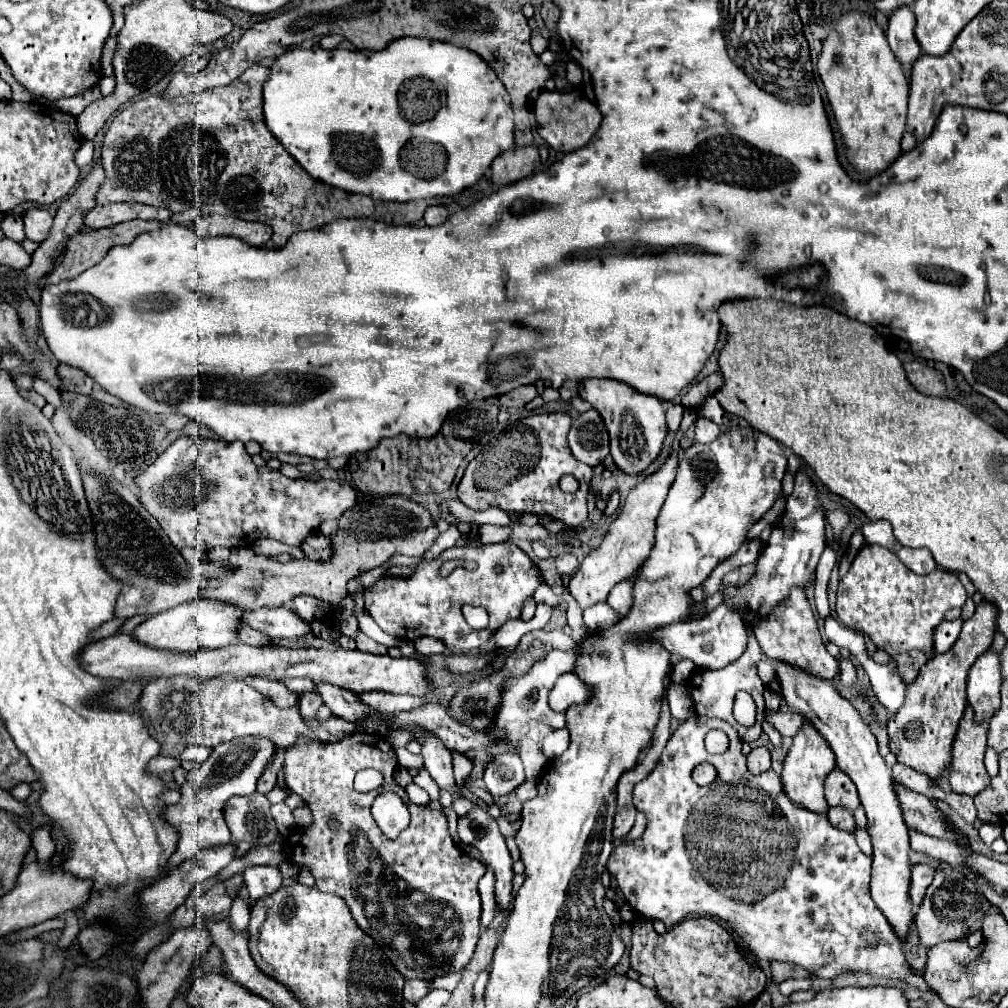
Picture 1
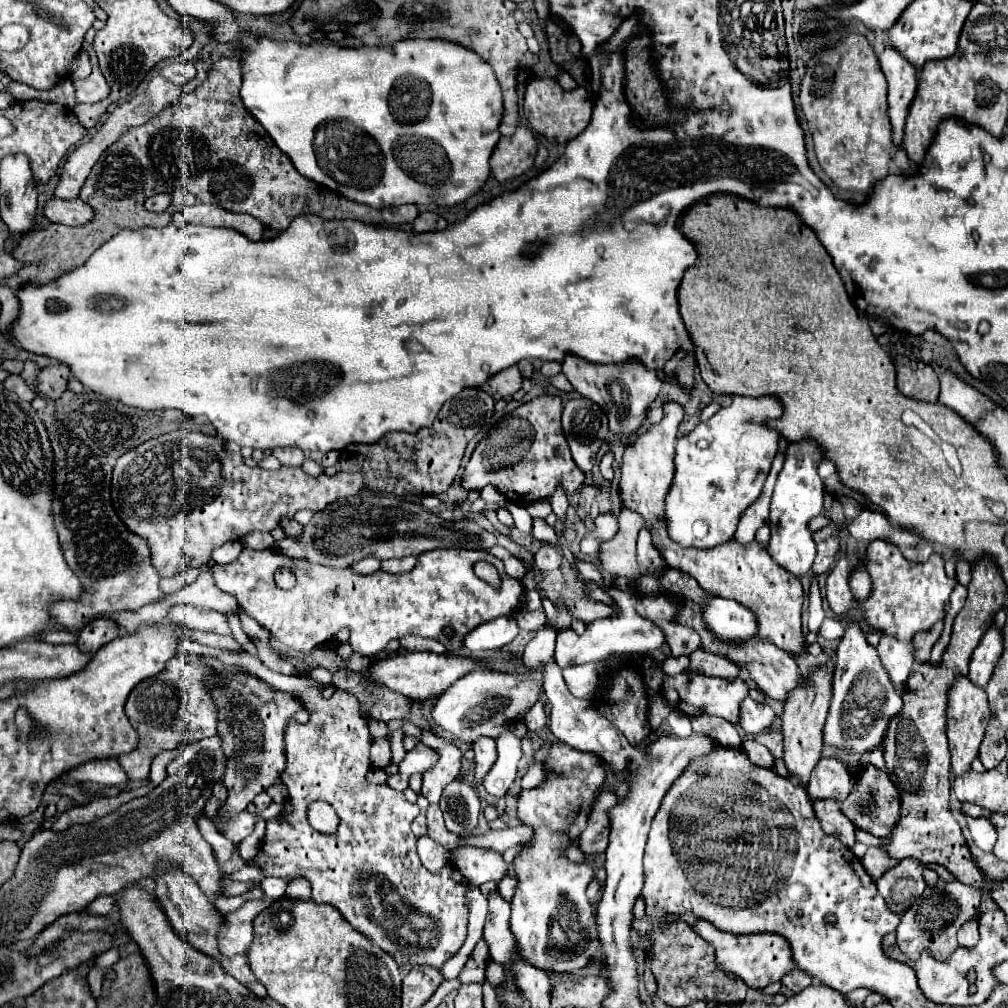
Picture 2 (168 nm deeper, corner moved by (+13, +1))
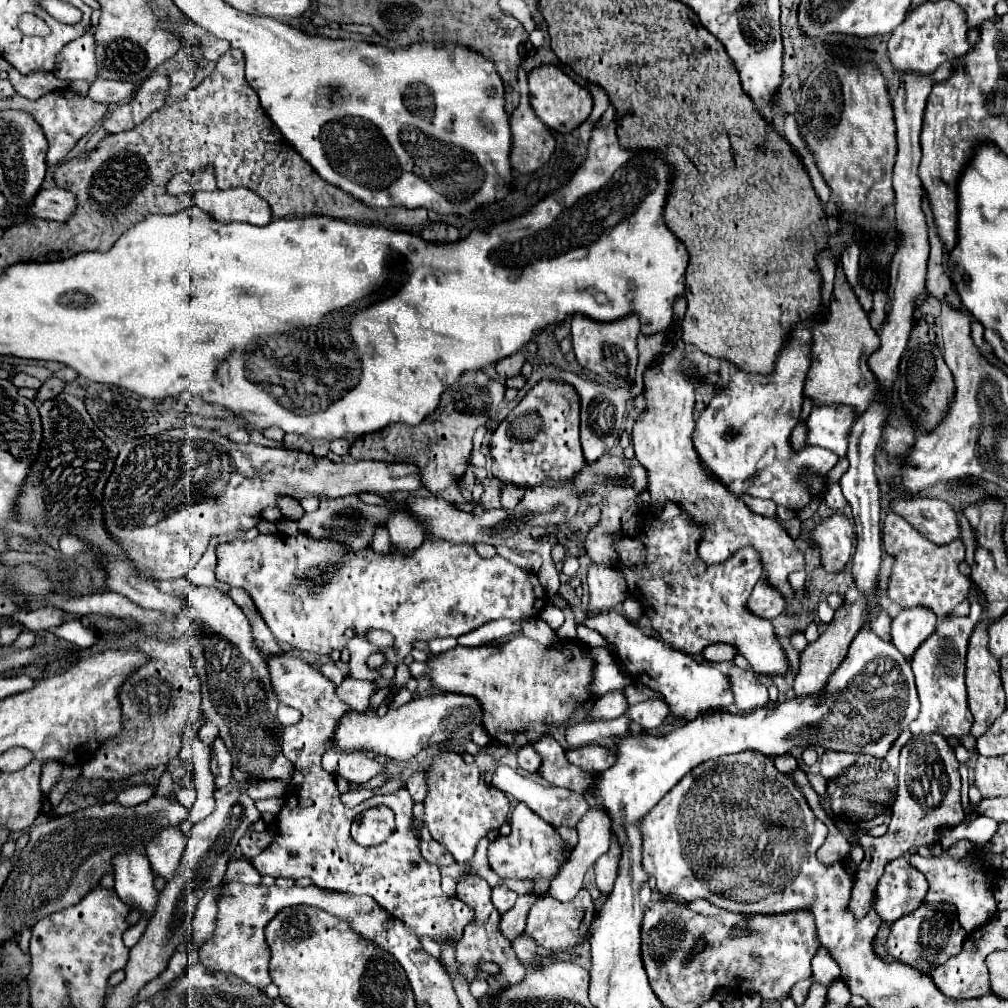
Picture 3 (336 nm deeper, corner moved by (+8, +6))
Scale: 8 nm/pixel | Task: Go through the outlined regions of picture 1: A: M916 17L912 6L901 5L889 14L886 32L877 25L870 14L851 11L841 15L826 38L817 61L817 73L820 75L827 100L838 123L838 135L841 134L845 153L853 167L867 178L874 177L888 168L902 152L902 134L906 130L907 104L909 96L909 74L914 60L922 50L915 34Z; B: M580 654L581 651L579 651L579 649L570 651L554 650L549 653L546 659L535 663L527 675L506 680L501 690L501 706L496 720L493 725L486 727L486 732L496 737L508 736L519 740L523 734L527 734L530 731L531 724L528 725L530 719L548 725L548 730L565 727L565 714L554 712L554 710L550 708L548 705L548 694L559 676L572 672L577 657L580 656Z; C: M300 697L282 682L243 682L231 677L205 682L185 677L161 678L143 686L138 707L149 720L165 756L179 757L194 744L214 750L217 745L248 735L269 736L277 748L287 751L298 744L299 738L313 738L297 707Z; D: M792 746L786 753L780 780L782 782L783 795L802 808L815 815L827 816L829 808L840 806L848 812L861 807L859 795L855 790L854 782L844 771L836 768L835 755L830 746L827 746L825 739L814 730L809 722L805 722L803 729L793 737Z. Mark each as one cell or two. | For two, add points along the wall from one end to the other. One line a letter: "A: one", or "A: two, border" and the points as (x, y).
A: two, border (885, 32), (887, 43), (907, 76)
B: one
C: two, border (249, 681), (254, 688), (277, 706), (296, 706)
D: two, border (835, 768), (825, 777), (823, 784), (823, 795), (829, 807)

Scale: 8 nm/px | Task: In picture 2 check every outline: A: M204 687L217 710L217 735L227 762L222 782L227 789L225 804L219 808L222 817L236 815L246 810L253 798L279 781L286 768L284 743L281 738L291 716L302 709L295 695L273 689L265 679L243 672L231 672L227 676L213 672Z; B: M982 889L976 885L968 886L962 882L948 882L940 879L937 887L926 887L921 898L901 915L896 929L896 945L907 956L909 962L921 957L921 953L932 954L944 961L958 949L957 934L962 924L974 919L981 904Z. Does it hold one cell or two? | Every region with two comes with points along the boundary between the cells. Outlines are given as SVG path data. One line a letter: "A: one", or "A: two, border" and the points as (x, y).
A: one
B: one

